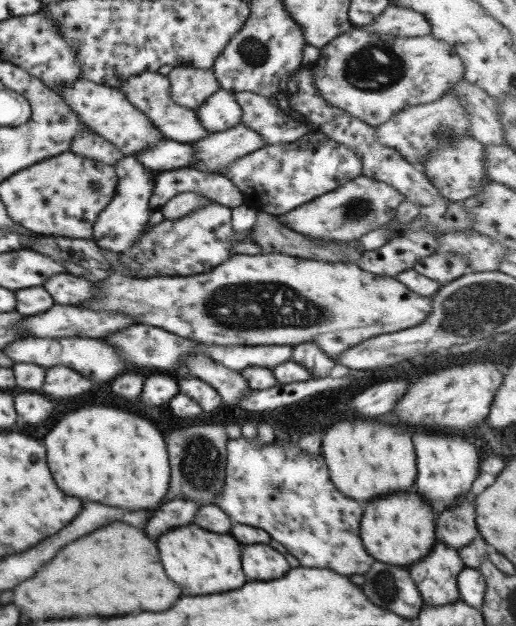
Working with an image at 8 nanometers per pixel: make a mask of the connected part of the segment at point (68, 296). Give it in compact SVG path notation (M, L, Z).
M54 274L42 286L56 304L78 304L90 300L100 284L84 282L82 278L74 278L70 274Z

